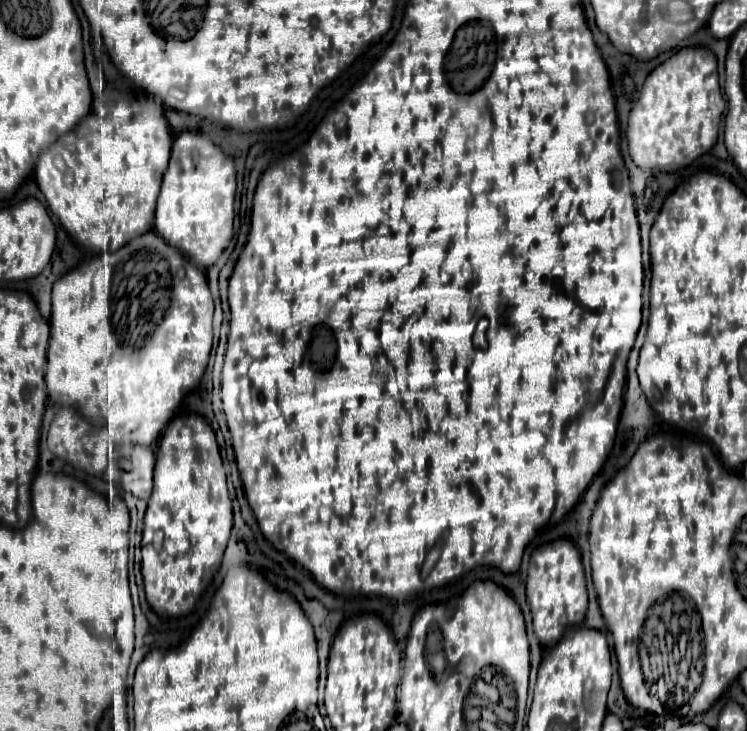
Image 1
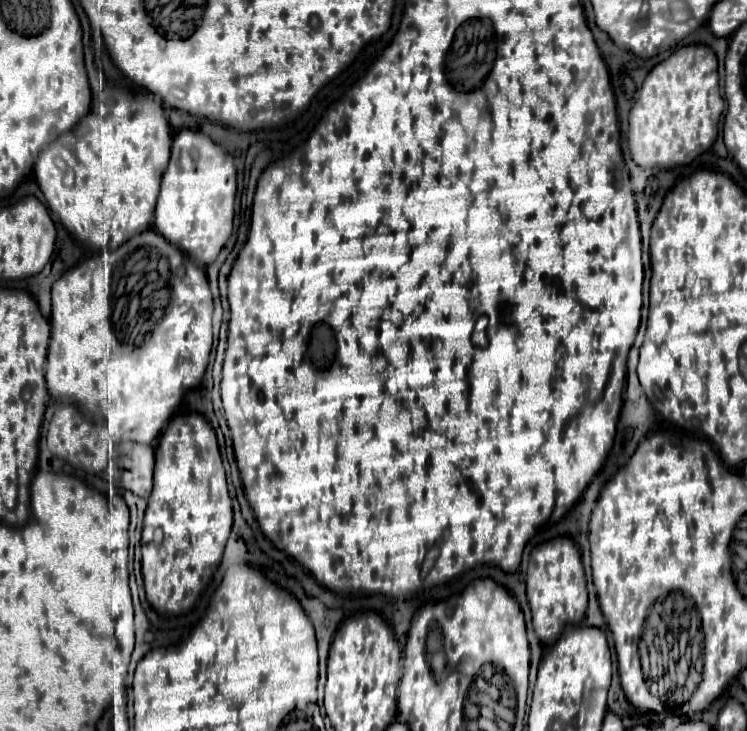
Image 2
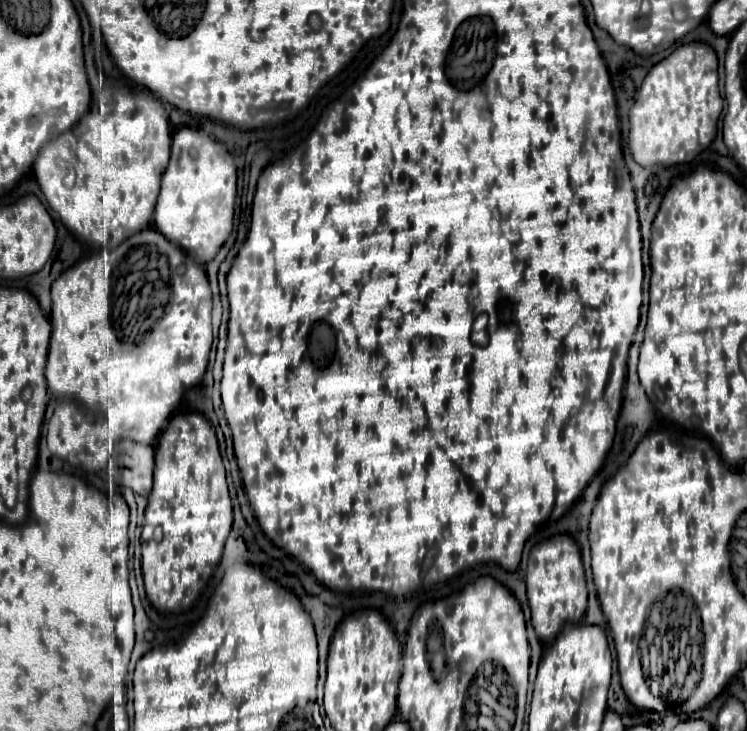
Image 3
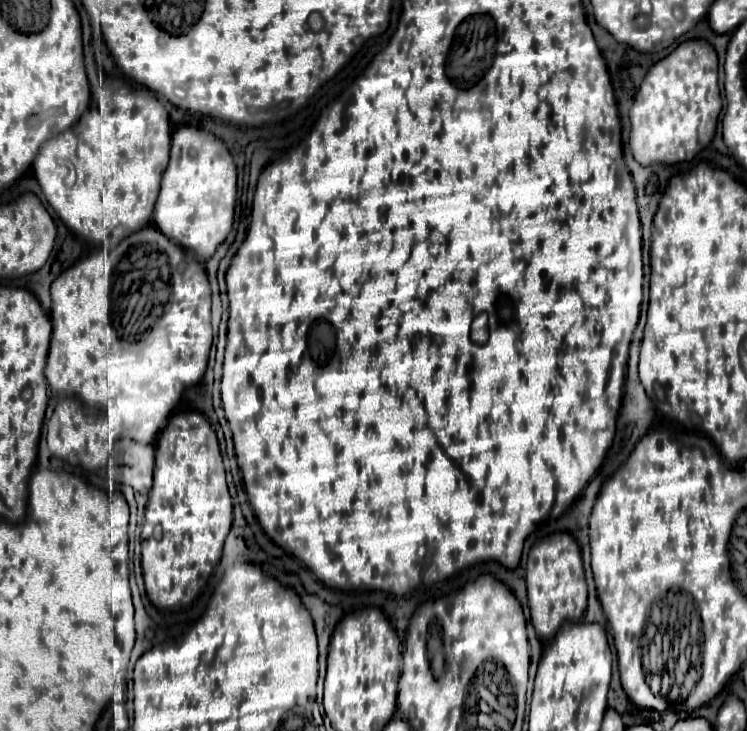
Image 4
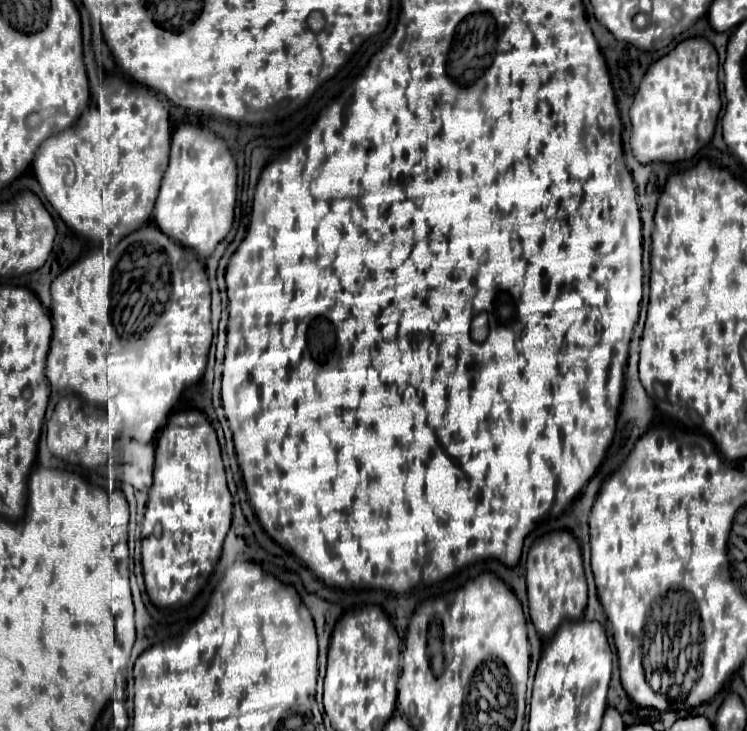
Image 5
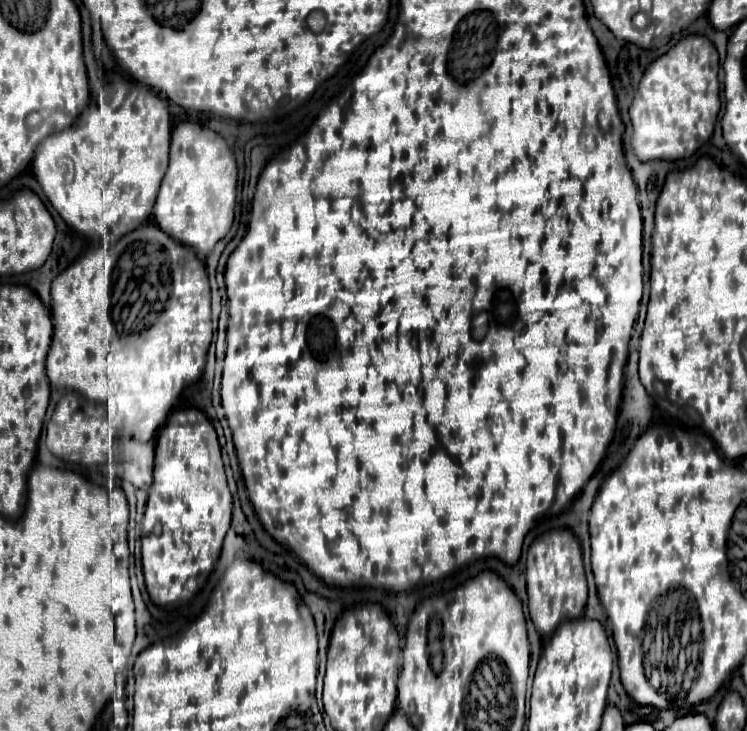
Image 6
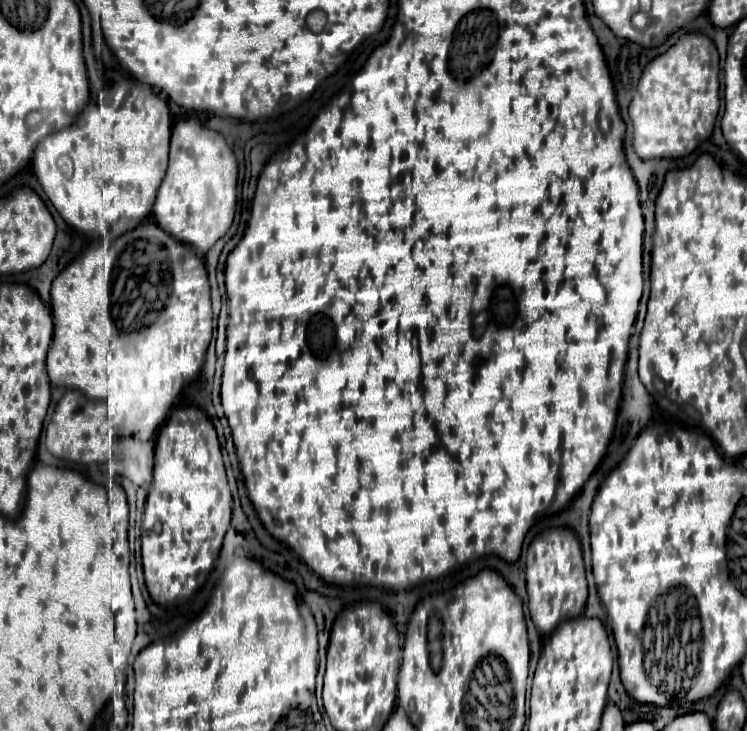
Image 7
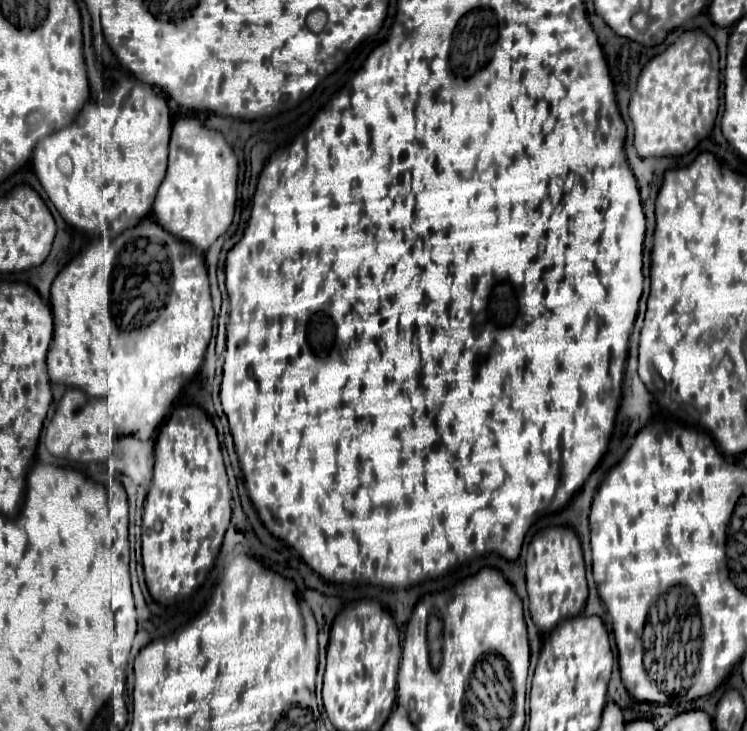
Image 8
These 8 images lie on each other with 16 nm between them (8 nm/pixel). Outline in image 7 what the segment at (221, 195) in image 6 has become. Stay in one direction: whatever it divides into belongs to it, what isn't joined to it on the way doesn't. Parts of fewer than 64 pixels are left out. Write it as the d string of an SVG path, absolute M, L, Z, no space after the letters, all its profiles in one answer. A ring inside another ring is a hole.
M182 118L172 128L170 162L158 190L152 215L156 224L204 256L224 236L234 220L238 162L224 136L204 128L194 118Z

